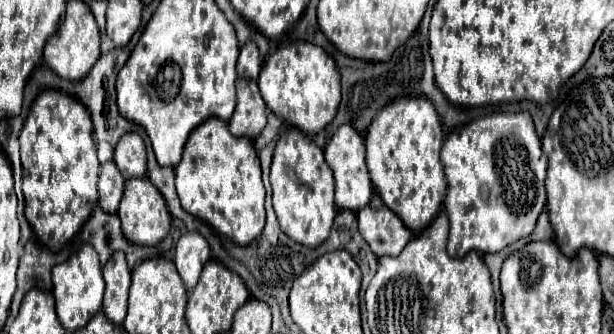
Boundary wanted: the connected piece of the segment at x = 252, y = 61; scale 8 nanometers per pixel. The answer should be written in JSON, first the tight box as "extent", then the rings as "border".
{"extent":[236,40,262,80],"border":[[[250,40],[250,42],[246,42],[246,44],[240,48],[236,72],[238,72],[238,76],[242,76],[242,78],[256,80],[256,78],[258,78],[258,72],[260,72],[260,66],[262,66],[262,58],[260,58],[258,46]]]}

